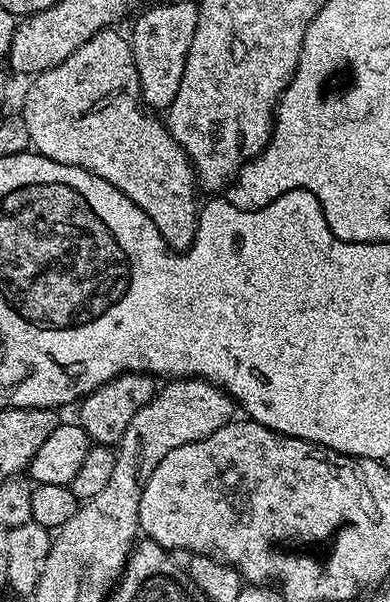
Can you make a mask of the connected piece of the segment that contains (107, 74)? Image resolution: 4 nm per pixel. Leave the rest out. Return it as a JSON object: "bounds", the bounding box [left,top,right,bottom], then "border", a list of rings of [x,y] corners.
{"bounds":[20,30,200,250],"border":[[[107,30],[98,32],[92,38],[88,38],[88,42],[84,42],[72,54],[68,54],[68,58],[64,58],[56,66],[52,66],[48,70],[37,73],[33,77],[34,80],[26,88],[26,101],[20,105],[20,111],[24,122],[28,125],[28,134],[30,135],[30,143],[33,151],[39,156],[48,158],[52,162],[60,162],[68,166],[76,166],[88,170],[92,174],[96,174],[100,178],[104,178],[108,182],[112,182],[118,187],[125,196],[130,196],[132,202],[136,202],[136,206],[140,206],[140,210],[144,210],[144,214],[148,214],[148,218],[152,218],[152,222],[156,222],[156,226],[160,230],[160,234],[166,239],[167,244],[175,250],[185,250],[189,248],[190,243],[194,240],[194,229],[198,227],[198,213],[200,211],[199,189],[196,187],[196,177],[194,168],[190,164],[190,160],[186,157],[185,150],[179,146],[174,139],[170,137],[170,132],[166,129],[165,123],[161,119],[158,120],[157,115],[146,114],[150,116],[142,116],[144,113],[144,105],[140,99],[142,91],[140,90],[140,82],[138,81],[138,71],[136,70],[136,62],[134,55],[130,49],[129,39],[125,35],[114,32],[118,30]]]}

